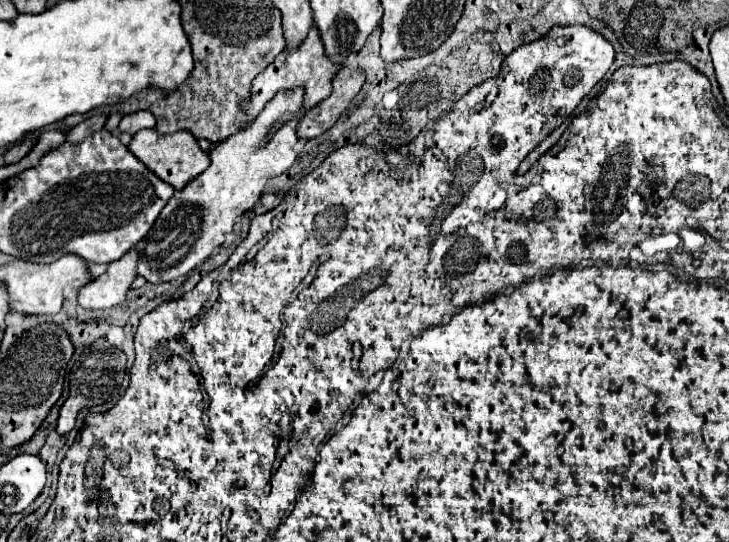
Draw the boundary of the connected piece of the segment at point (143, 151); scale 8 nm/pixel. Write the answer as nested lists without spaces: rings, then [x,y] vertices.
[[[140,130],[134,134],[128,148],[140,162],[144,162],[156,176],[160,176],[164,182],[168,182],[176,190],[186,186],[192,178],[196,178],[210,166],[210,156],[198,146],[198,140],[188,130],[174,132],[174,134],[158,134],[156,130]]]

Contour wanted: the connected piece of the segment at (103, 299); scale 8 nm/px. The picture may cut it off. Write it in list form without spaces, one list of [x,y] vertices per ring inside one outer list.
[[[132,248],[126,256],[112,262],[102,276],[92,280],[78,292],[78,304],[84,310],[102,310],[122,304],[126,300],[126,294],[134,278],[138,276],[134,272],[136,264],[138,264],[138,254]]]

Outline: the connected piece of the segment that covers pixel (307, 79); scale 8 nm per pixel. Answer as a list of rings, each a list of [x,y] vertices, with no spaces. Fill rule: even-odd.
[[[310,28],[306,40],[302,40],[302,44],[296,50],[282,50],[282,54],[278,54],[274,58],[274,62],[270,66],[266,66],[264,72],[260,72],[254,82],[252,82],[252,100],[250,104],[246,104],[244,112],[246,116],[250,116],[250,120],[254,120],[262,108],[266,106],[266,102],[280,90],[286,88],[296,88],[296,86],[304,86],[306,88],[306,108],[312,108],[314,104],[318,104],[320,100],[328,98],[332,92],[332,78],[338,74],[342,66],[334,64],[328,56],[326,50],[322,48],[322,38],[318,38],[318,28]]]

